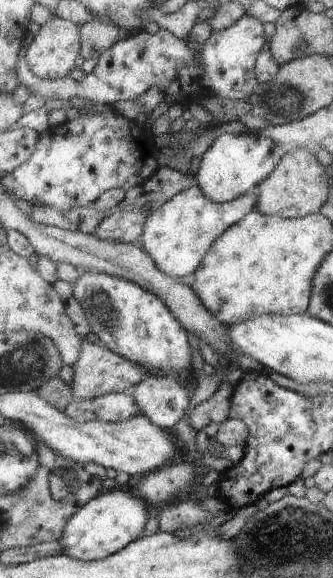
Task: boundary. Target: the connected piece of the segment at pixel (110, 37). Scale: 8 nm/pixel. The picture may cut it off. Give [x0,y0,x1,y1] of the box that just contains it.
[80,19,119,59]

